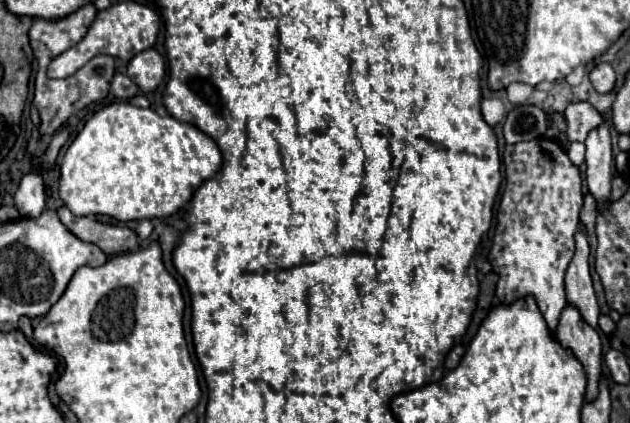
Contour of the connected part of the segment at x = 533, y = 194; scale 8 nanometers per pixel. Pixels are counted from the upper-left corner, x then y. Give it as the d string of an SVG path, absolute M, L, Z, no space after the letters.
M532 139L528 143L506 145L504 149L506 187L496 213L496 231L490 249L490 265L498 273L496 297L502 303L512 303L524 295L532 295L550 327L556 329L560 311L566 305L564 273L574 255L574 233L580 223L578 211L582 207L580 169L568 159L566 149L552 139Z

